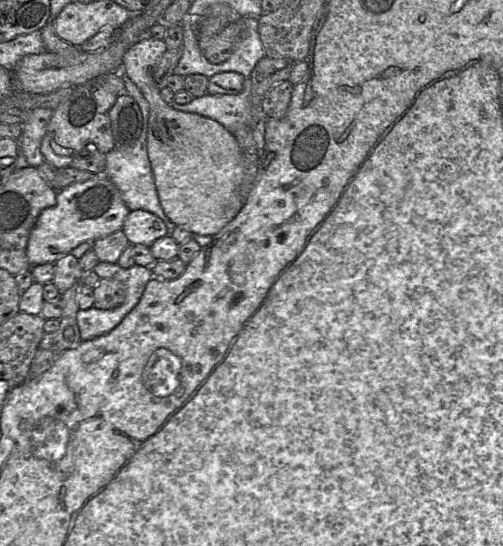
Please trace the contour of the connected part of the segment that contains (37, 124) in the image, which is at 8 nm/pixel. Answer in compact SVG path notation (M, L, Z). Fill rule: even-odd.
M48 108L30 110L27 120L22 124L21 148L29 166L38 167L44 162L41 143L52 112Z

